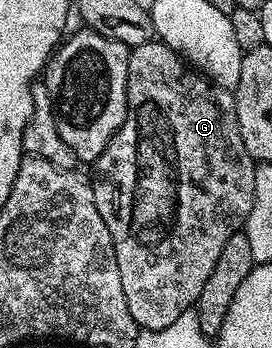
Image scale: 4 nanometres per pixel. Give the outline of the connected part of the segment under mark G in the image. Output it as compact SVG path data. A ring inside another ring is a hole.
M149 41L131 48L128 52L128 112L118 133L114 133L104 152L96 159L94 170L96 176L91 176L90 179L94 201L98 205L98 213L102 213L102 221L106 221L106 229L110 229L110 237L116 250L118 273L122 277L122 293L126 295L126 309L130 311L130 317L140 331L166 329L166 325L174 325L174 321L178 321L182 313L195 308L202 293L202 285L206 285L206 277L210 277L210 272L214 270L214 261L218 261L218 253L222 253L222 245L226 245L226 241L230 241L230 237L237 234L247 223L254 201L254 161L246 153L240 136L233 92L213 85L162 42Z

